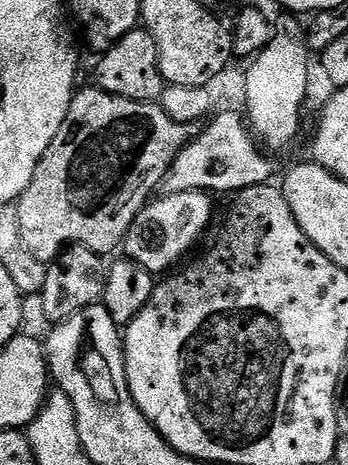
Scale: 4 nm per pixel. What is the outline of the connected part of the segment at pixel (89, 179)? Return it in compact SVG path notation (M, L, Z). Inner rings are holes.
M96 85L82 91L80 88L67 109L63 125L59 125L59 133L55 133L55 141L51 141L47 153L43 153L31 177L31 185L27 185L16 202L23 245L27 245L27 249L46 265L70 245L80 245L99 256L109 257L116 247L118 250L124 244L125 234L131 229L135 217L150 202L152 191L164 184L165 174L171 169L175 157L198 130L198 124L171 121L157 103L140 103L112 95Z

